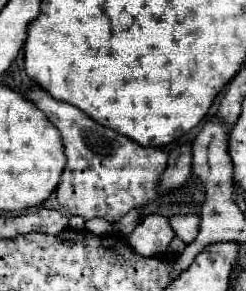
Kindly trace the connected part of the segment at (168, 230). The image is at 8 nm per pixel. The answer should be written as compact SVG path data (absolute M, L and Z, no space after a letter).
M150 214L142 218L142 222L134 228L130 236L126 236L126 242L130 244L130 248L134 248L134 252L142 256L162 256L172 238L174 230L168 218Z

